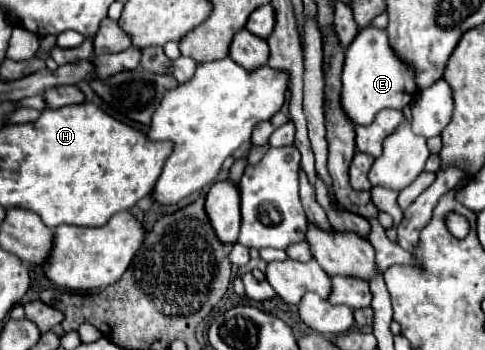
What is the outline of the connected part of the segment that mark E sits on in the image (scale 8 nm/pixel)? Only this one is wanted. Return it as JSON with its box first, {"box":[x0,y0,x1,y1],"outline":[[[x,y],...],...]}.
{"box":[342,25,418,125],"outline":[[[372,25],[360,29],[352,45],[346,49],[342,81],[344,111],[348,111],[348,115],[352,115],[352,121],[358,125],[372,123],[376,113],[386,107],[402,111],[412,103],[418,89],[414,83],[414,69],[394,53],[388,41],[388,31]]]}

